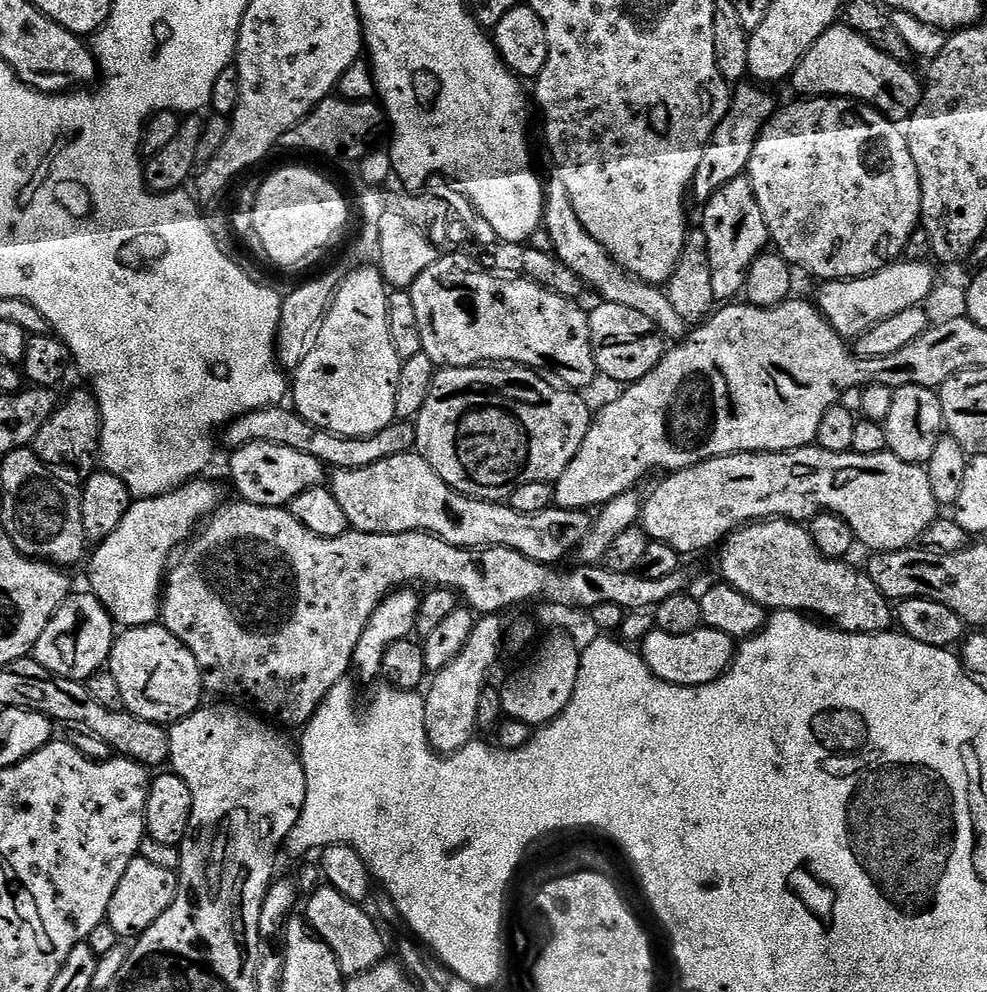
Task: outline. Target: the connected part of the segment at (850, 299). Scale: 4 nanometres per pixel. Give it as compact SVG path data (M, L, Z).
M904 258L899 262L886 264L868 276L860 276L857 280L829 280L821 283L820 300L818 299L820 313L828 319L830 326L840 336L860 336L878 322L902 310L925 303L938 273L937 269L932 269L930 265L931 263L922 260L910 261Z

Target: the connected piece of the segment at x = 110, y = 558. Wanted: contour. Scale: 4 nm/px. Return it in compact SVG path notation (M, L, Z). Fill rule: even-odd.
M204 479L190 480L160 496L133 499L122 522L118 522L118 530L95 545L96 553L92 561L91 556L87 561L87 587L92 595L100 599L117 625L137 628L160 620L162 589L170 564L168 555L176 547L179 549L185 542L191 541L198 525L207 521L222 504L219 486Z

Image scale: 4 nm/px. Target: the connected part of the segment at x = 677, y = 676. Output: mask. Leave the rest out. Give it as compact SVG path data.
M695 628L690 634L666 634L653 630L642 641L642 655L646 666L658 678L678 686L702 686L714 682L727 672L736 658L737 641L722 634L722 630Z

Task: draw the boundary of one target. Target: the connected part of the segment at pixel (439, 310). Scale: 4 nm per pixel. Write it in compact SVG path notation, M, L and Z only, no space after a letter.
M441 258L434 262L434 266L430 266L430 270L426 270L426 274L422 274L422 278L418 278L418 282L414 282L410 289L414 298L414 311L418 313L418 330L422 330L422 346L424 353L437 366L446 368L475 368L477 366L523 366L526 368L534 368L541 373L549 374L553 372L557 376L555 379L561 385L567 386L572 390L585 390L591 386L595 380L598 380L596 371L596 363L594 362L594 354L592 353L592 343L590 342L590 326L588 325L588 312L579 308L579 303L567 300L564 296L559 296L557 292L546 290L542 286L538 286L533 280L523 278L505 278L500 274L493 274L483 270L477 272L464 272L464 268L458 261L452 260L456 258Z

